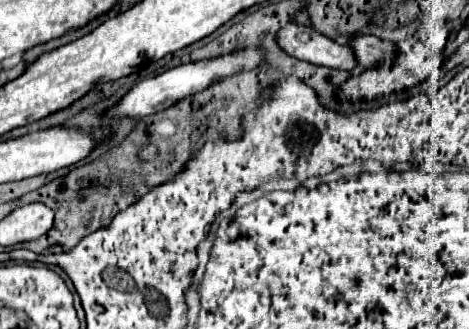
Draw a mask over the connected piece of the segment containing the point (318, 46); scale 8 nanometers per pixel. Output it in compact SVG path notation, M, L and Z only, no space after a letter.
M286 23L284 27L278 29L276 43L288 55L310 61L314 65L324 65L344 71L352 71L356 67L354 53L346 45L340 45L306 25Z

